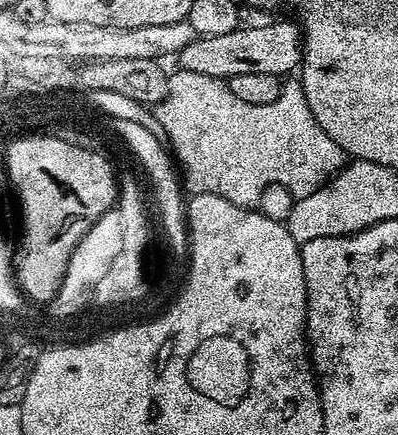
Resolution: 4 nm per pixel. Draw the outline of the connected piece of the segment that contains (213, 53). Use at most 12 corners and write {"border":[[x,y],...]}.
{"border":[[296,21],[196,38],[182,70],[228,80],[289,76],[303,57]]}

